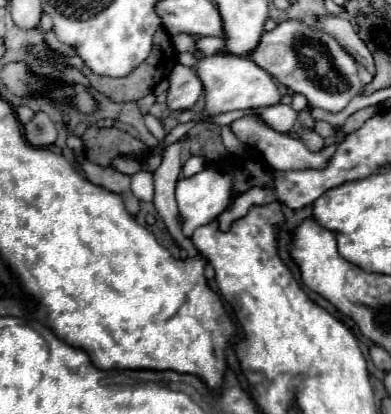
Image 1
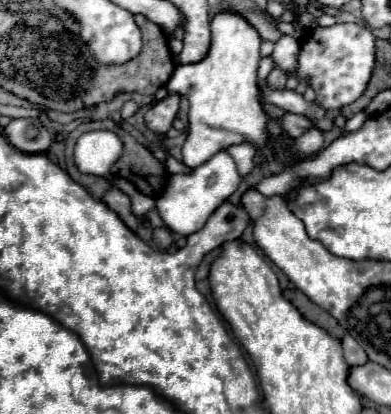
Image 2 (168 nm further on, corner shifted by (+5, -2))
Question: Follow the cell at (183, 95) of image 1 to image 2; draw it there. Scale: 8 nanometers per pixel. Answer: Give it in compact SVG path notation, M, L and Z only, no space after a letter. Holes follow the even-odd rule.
M171 93L167 99L159 101L145 113L145 125L157 135L165 135L171 129L171 123L179 111L179 95Z

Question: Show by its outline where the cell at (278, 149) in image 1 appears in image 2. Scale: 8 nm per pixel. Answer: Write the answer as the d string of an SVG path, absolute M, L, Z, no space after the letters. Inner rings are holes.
M221 13L211 21L211 49L199 63L177 65L167 89L189 101L189 131L181 147L183 163L191 169L209 161L221 149L243 141L261 149L267 141L267 115L259 103L257 65L259 33L237 13Z

